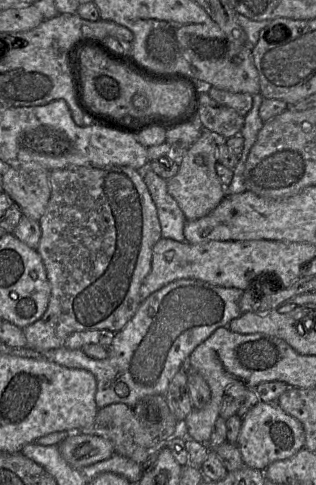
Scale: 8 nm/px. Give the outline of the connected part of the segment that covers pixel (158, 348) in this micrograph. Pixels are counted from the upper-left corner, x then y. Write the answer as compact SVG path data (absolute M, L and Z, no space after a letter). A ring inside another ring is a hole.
M179 279L173 281L143 300L132 319L122 330L115 333L109 346L106 359L88 357L81 349L71 350L66 347L40 352L49 361L73 369L91 372L97 382L95 402L99 409L123 403L133 408L140 400L150 395L165 395L175 374L185 367L190 354L220 327L227 327L235 318L242 315L239 301L243 290L216 286L197 279Z

